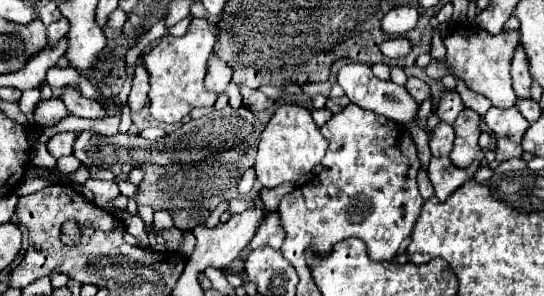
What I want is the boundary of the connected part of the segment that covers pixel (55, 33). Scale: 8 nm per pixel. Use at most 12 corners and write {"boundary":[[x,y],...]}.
{"boundary":[[58,19],[48,27],[48,47],[68,33],[68,19]]}

